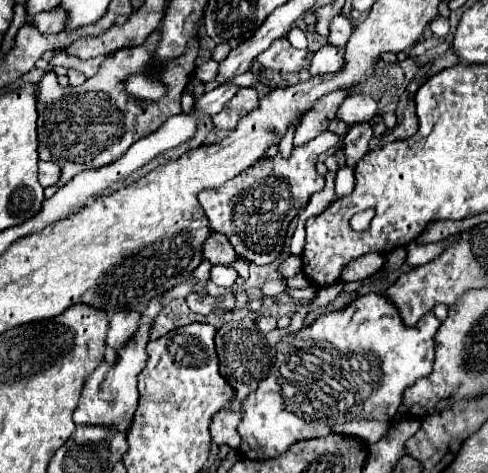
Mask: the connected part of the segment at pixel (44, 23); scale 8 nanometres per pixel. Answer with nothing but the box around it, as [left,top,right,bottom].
[33,6,69,34]

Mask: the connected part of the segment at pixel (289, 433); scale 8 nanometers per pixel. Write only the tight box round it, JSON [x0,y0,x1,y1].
[237,292,441,456]

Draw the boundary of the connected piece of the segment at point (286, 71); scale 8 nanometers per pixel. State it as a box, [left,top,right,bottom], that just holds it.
[257,38,309,76]

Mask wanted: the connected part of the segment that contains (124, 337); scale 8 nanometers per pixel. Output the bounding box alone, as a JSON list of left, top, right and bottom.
[107,310,141,348]

